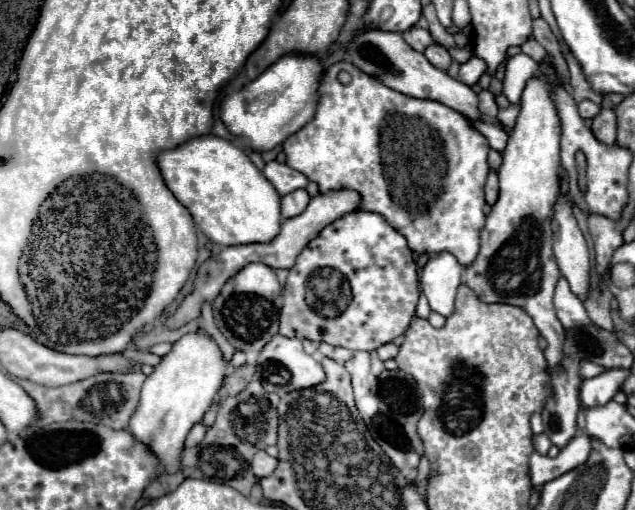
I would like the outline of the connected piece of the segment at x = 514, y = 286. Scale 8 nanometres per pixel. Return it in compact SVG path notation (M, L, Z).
M545 71L529 79L521 97L521 111L503 155L499 169L499 199L491 207L487 223L481 231L481 251L471 267L465 269L463 283L469 285L485 303L509 303L525 309L539 333L547 341L545 359L549 367L561 361L563 325L553 307L553 291L559 269L553 259L553 203L559 195L559 141L561 119L553 103L553 91L565 85L561 79L549 79Z

